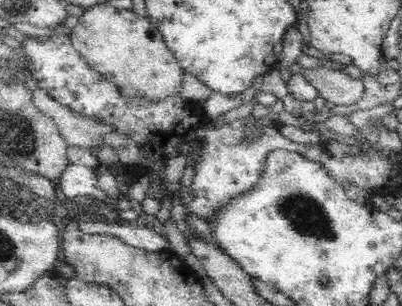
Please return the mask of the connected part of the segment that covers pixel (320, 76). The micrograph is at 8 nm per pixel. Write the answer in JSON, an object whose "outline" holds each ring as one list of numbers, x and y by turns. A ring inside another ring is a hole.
{"outline":[[320,65,305,70,302,75,317,89,318,96,333,104,355,104,363,96,363,80,353,79,343,69,329,69]]}

